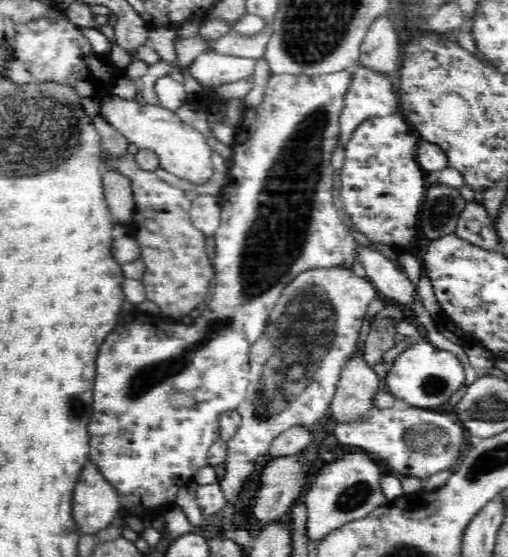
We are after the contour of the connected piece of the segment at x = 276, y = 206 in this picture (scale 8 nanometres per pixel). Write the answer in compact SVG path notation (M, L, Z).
M350 69L339 71L337 74L325 74L315 77L293 74L272 74L264 91L264 98L257 106L248 107L241 124L236 128L236 136L232 145L231 160L229 167L230 181L219 194L221 202L221 221L214 234L215 259L212 267L215 270L215 289L213 299L205 311L186 325L180 322L165 323L157 327L152 318L133 317L131 323L119 323L111 335L107 335L105 345L99 351L97 357L97 377L95 377L95 393L93 393L94 414L89 423L90 454L89 461L98 466L103 478L118 488L118 500L120 511L133 521L145 521L151 515L165 513L171 505L176 504L177 491L187 483L193 481L193 477L199 469L208 464L209 447L220 438L219 418L227 410L236 410L239 404L246 398L246 391L251 383L248 375L248 351L251 344L259 339L267 325L268 316L275 308L279 296L288 283L299 273L312 268L341 267L351 269L358 261L357 249L359 243L350 235L349 228L343 222L342 212L335 206L333 198L333 166L331 163L333 152L339 140L339 117L344 106L344 95L347 93L348 84L351 83L352 73Z

